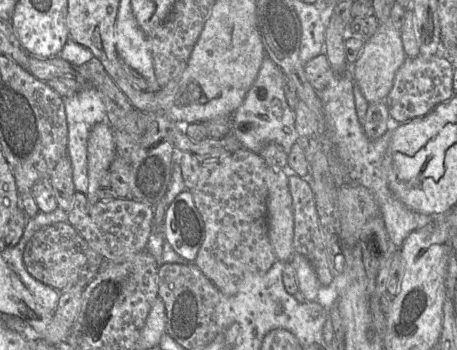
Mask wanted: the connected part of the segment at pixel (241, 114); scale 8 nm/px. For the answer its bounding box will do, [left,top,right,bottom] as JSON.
[232,56,299,154]

